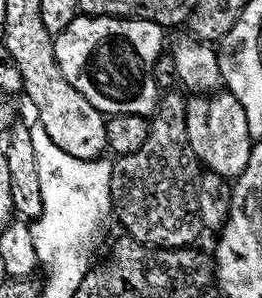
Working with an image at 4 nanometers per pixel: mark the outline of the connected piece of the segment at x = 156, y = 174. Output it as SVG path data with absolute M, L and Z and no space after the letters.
M167 93L160 98L159 106L156 107L154 115L149 119L149 137L145 137L145 145L141 145L141 149L137 149L137 153L129 153L128 155L118 156L111 163L111 205L113 208L114 218L119 218L119 223L124 227L126 234L130 238L135 239L138 243L146 243L149 247L189 247L196 241L195 238L199 234L204 234L205 228L199 210L197 209L197 189L199 188L199 177L201 174L201 164L195 158L193 149L189 145L189 133L185 129L185 109L187 104L184 96L171 96L173 94Z

